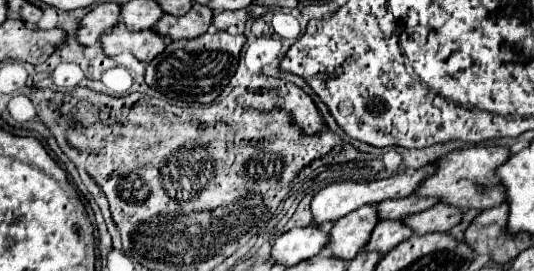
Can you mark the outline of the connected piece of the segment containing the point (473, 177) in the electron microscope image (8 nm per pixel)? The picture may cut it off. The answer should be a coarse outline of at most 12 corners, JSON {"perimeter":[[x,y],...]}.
{"perimeter":[[472,146],[438,160],[414,192],[462,210],[506,200],[496,168],[512,152]]}

